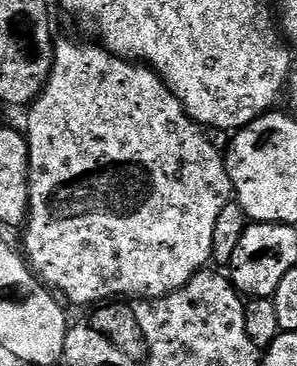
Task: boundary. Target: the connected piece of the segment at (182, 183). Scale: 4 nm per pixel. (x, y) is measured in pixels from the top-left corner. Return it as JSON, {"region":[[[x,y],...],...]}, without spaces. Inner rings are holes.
{"region":[[[58,41],[53,47],[51,76],[43,92],[28,107],[29,130],[29,217],[23,227],[24,257],[32,271],[50,291],[66,294],[77,306],[105,304],[110,300],[166,298],[182,288],[210,265],[213,257],[215,224],[219,212],[234,197],[227,158],[211,144],[208,133],[190,118],[183,104],[169,91],[156,69],[110,54],[104,46],[84,46],[81,42]]]}

